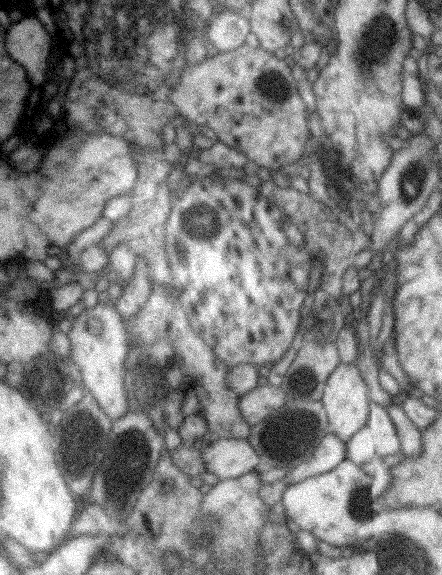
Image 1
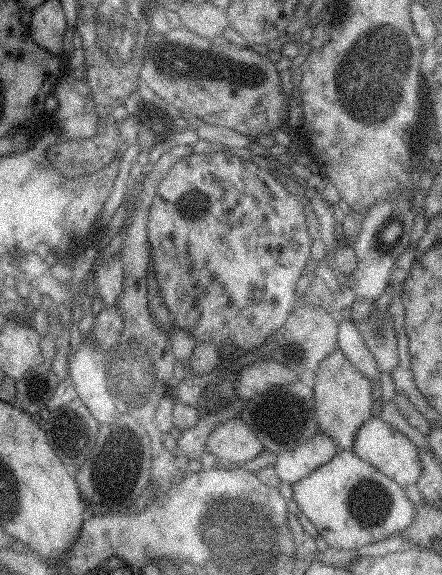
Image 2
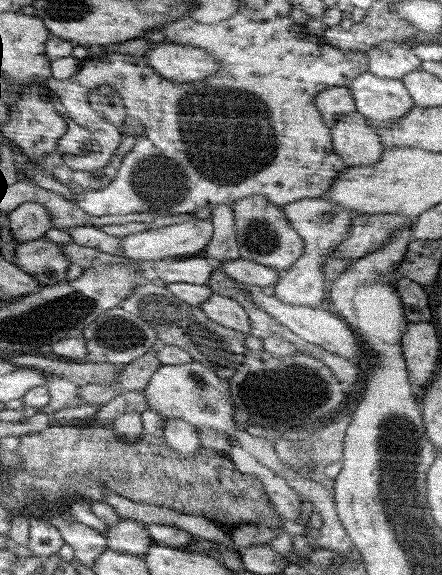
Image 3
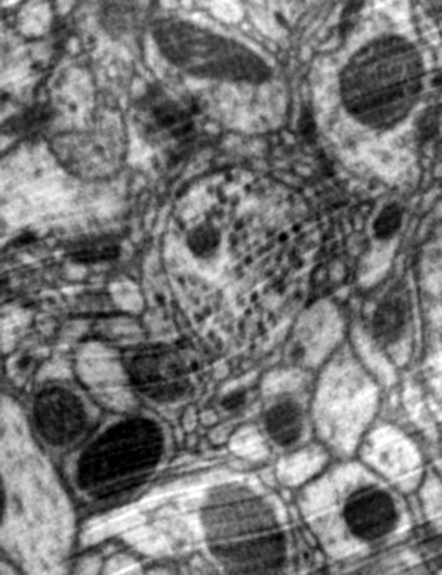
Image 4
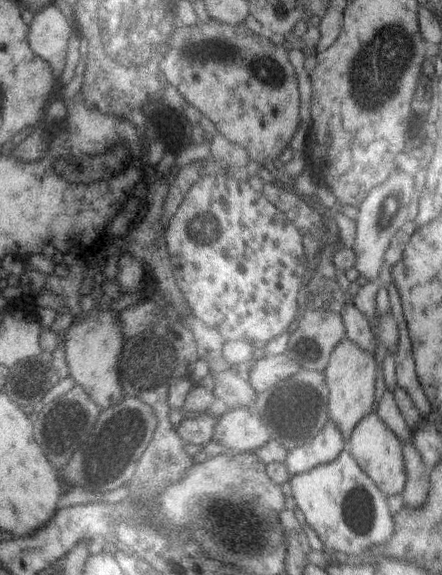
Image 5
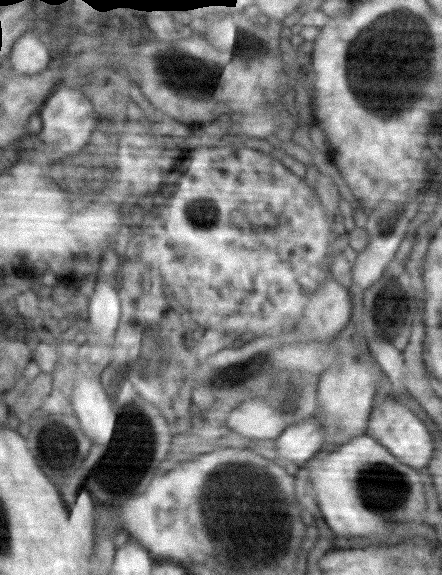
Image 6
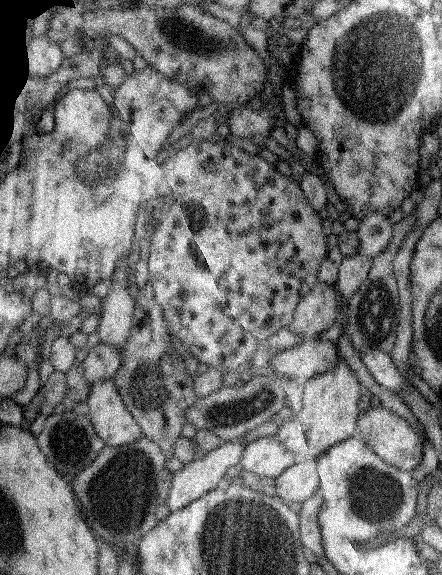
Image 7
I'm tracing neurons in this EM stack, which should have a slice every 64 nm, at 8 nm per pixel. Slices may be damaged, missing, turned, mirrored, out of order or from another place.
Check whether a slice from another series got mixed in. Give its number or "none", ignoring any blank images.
3

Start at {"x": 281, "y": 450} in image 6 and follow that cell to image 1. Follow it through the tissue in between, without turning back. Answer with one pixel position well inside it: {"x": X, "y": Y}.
{"x": 331, "y": 453}

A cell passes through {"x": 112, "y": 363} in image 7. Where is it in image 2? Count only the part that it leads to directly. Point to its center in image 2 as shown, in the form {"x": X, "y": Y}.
{"x": 108, "y": 328}

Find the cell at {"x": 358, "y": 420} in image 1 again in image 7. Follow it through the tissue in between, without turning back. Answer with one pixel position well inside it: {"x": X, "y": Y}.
{"x": 329, "y": 414}

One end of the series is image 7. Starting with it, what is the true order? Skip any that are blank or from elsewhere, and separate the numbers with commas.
7, 6, 4, 2, 5, 1

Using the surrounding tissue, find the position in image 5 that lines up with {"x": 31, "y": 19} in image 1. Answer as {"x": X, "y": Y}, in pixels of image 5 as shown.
{"x": 51, "y": 9}

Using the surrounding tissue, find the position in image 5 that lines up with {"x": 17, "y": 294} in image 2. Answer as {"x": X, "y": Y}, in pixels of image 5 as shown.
{"x": 19, "y": 293}

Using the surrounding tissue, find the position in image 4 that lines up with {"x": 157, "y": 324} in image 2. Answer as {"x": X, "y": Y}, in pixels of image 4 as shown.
{"x": 187, "y": 337}

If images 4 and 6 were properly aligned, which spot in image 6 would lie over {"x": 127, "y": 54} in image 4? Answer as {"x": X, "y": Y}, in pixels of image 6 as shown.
{"x": 126, "y": 87}

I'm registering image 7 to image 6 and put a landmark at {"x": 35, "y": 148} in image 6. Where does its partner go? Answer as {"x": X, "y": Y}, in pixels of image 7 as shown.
{"x": 48, "y": 147}

